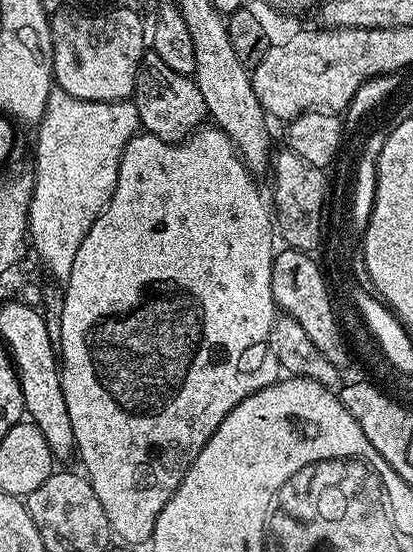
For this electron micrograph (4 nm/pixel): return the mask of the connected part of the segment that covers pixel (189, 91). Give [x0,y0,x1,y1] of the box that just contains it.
[132,50,208,144]

